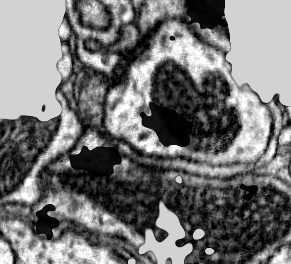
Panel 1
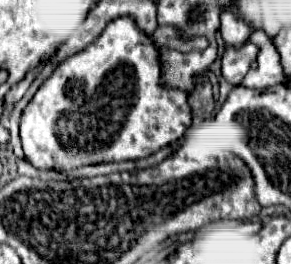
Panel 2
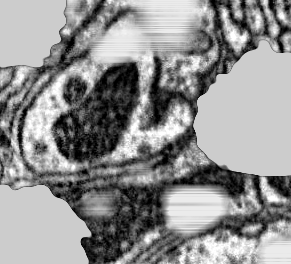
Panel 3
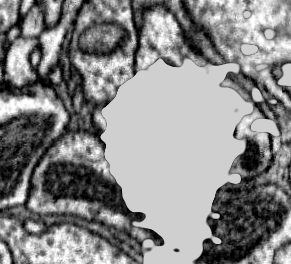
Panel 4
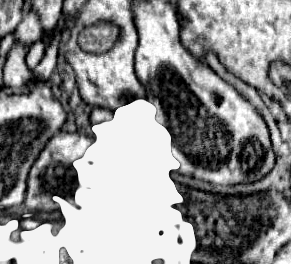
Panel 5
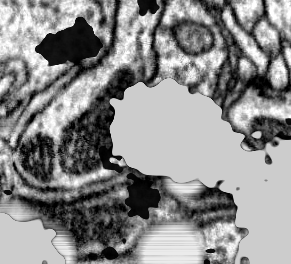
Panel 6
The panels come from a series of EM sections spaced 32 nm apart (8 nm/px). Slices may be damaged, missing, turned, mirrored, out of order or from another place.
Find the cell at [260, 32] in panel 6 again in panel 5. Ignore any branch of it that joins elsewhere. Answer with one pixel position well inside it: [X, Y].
[30, 30]

